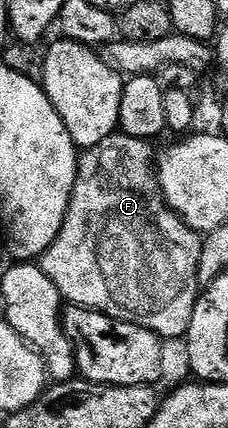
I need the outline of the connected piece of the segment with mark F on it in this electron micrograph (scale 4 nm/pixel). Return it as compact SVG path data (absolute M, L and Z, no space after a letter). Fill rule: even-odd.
M114 134L103 138L103 142L99 142L99 146L84 149L80 153L77 161L77 177L71 194L71 202L67 206L65 221L53 245L40 256L39 267L47 274L47 278L51 278L51 282L55 282L55 286L61 291L62 297L70 305L89 308L92 312L104 312L113 320L122 320L123 322L131 322L135 326L143 326L157 336L169 341L175 339L176 336L184 337L191 326L193 307L197 305L199 295L197 275L199 274L202 237L193 228L188 228L185 221L165 203L161 188L157 184L153 147L154 145L150 141L131 138L124 134Z

